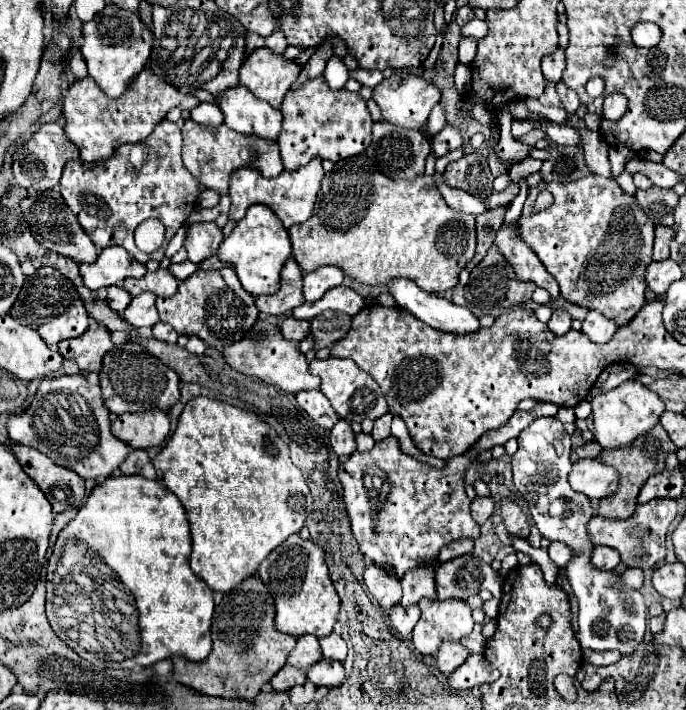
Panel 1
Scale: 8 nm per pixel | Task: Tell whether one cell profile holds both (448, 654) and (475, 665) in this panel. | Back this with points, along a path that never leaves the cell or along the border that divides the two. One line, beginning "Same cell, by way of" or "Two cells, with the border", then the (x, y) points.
Two cells, with the border (448, 678), (449, 675), (451, 675), (451, 673), (455, 671), (455, 669), (458, 669), (461, 665), (464, 665), (465, 661), (470, 656)

